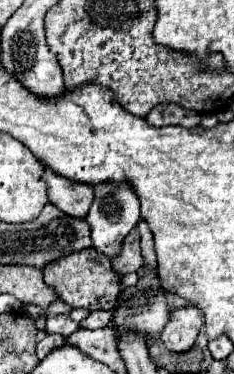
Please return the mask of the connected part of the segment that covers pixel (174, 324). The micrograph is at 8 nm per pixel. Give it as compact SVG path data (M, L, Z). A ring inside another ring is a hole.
M194 305L178 307L170 313L170 319L168 319L160 339L168 351L184 353L194 345L194 341L200 333L200 327L202 327L202 315Z

